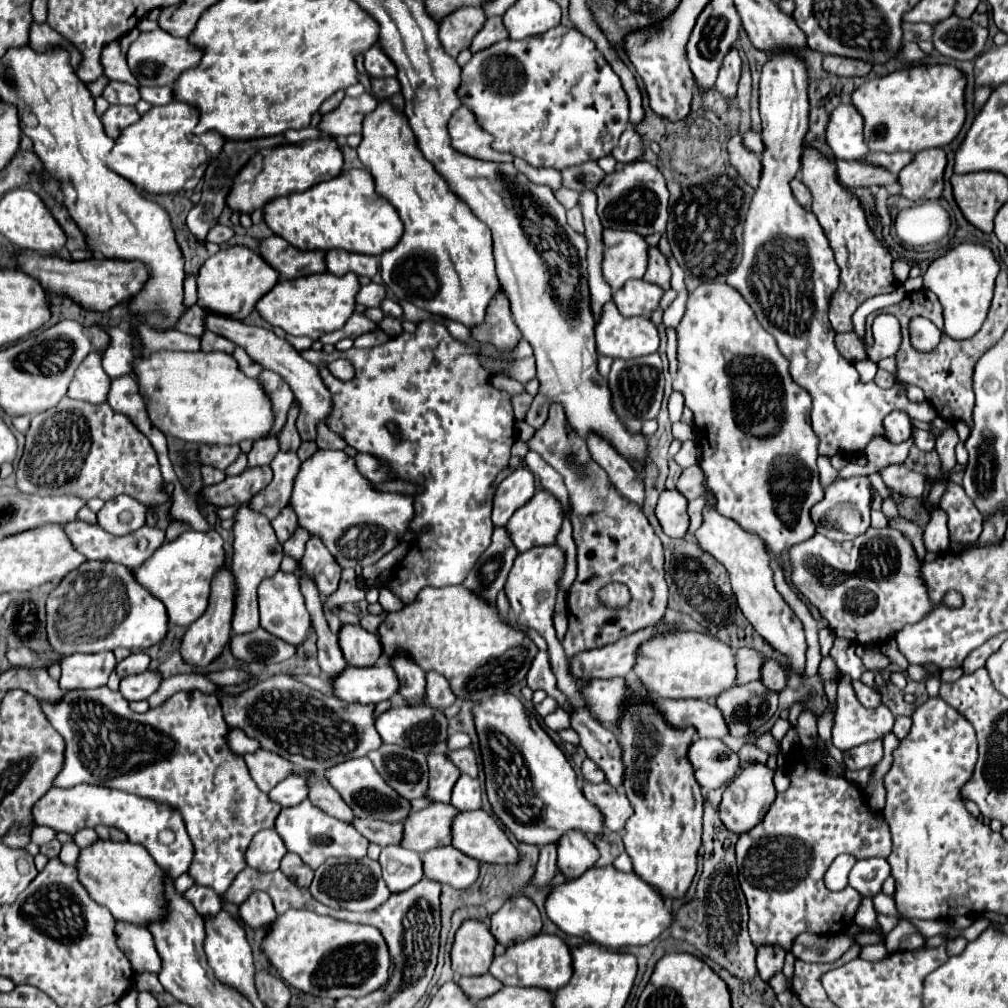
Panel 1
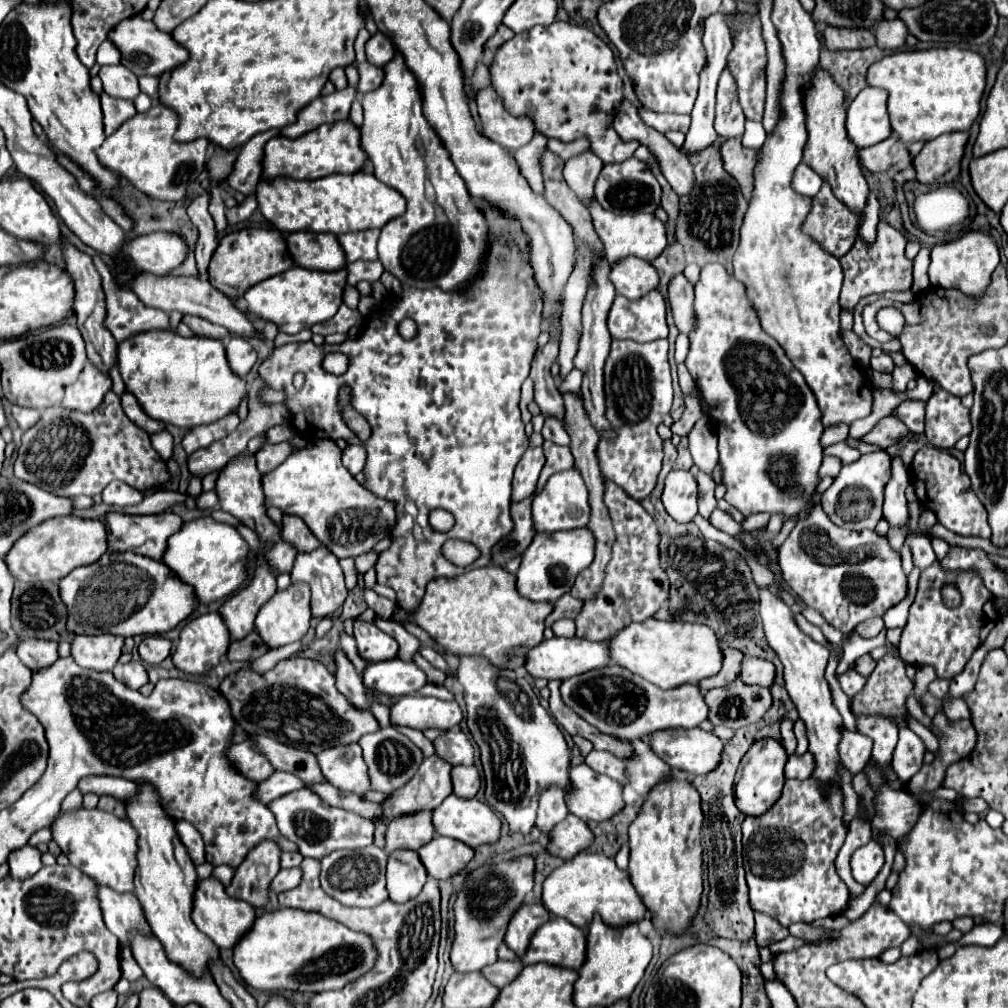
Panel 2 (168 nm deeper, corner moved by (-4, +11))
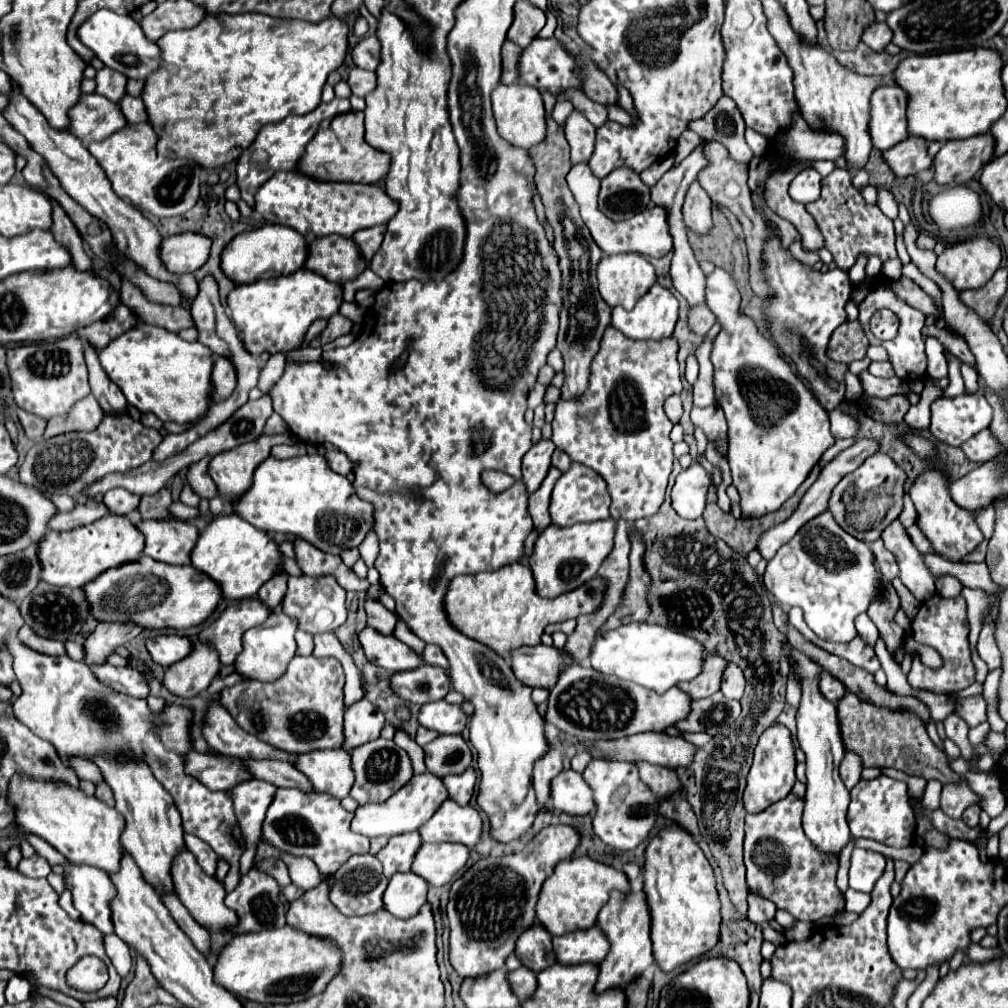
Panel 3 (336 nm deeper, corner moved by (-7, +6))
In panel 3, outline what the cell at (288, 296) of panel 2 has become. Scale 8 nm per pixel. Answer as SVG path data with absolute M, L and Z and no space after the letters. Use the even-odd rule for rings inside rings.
M298 269L288 277L238 285L228 295L232 321L244 331L244 345L252 355L260 355L262 351L288 353L298 349L310 323L316 319L330 319L340 303L342 285L332 283L310 269Z

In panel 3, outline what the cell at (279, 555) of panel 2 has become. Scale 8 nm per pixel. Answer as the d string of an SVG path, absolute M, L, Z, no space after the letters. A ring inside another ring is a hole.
M278 571L278 573L274 573L272 575L272 579L268 579L262 587L260 587L260 591L258 591L258 597L264 601L264 603L268 603L268 607L274 611L276 609L276 605L282 601L282 597L284 597L284 593L286 593L286 579L288 579L288 573L286 571Z

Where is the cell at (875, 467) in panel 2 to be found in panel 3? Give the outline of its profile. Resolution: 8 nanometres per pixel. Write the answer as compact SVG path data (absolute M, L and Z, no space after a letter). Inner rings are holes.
M884 453L868 457L856 471L846 475L830 497L830 513L836 523L852 537L858 537L864 543L870 543L880 537L884 527L888 527L902 511L904 497L904 471Z

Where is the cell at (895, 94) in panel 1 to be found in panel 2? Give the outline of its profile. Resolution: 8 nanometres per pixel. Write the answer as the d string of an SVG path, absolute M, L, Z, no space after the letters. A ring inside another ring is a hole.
M951 46L928 50L907 50L885 56L867 72L867 84L889 92L889 116L893 132L905 142L929 142L941 134L963 132L973 126L981 112L987 68L981 54Z

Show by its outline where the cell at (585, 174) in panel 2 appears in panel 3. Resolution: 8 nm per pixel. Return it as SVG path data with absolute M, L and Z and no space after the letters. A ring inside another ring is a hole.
M572 113L566 121L566 141L570 145L570 163L590 163L594 153L594 125L580 113Z

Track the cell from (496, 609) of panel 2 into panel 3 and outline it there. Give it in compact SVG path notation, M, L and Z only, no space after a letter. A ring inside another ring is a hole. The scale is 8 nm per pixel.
M512 563L506 565L498 571L488 571L488 573L476 573L472 575L458 575L450 581L446 595L444 595L444 611L450 619L450 623L460 629L462 635L468 635L470 639L488 645L492 651L496 651L500 657L510 659L510 653L522 645L538 645L540 637L544 633L544 627L550 623L562 623L566 619L574 619L578 615L584 613L592 613L592 609L596 609L596 605L600 605L600 597L604 593L604 585L600 585L600 579L594 577L592 581L588 581L582 587L576 587L576 591L564 593L554 601L548 599L540 599L534 591L534 579L532 579L532 571L530 567L522 565L522 563Z

